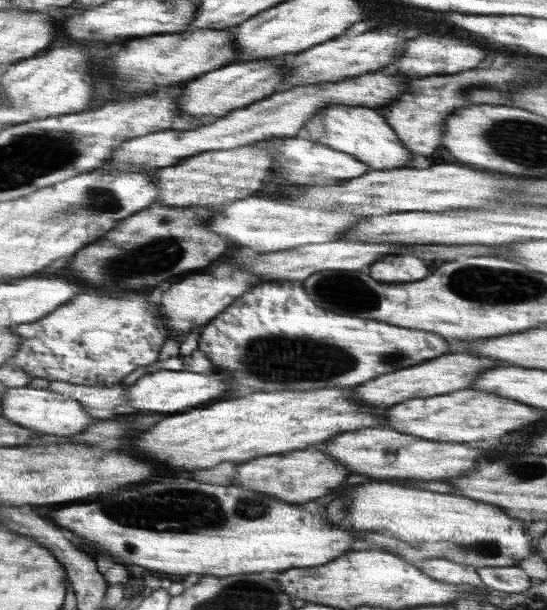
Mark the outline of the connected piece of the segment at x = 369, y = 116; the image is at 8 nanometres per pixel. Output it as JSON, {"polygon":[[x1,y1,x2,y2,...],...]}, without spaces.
{"polygon":[[326,106,316,112,310,120,306,122,306,130,310,134,310,140,322,142,326,146,334,146,334,150,346,150,346,154,358,154,362,162,370,162,376,170,384,168,406,168,412,166,412,152,398,140,396,132,392,126,386,124,386,120,370,110,370,108,360,108,360,106]]}

